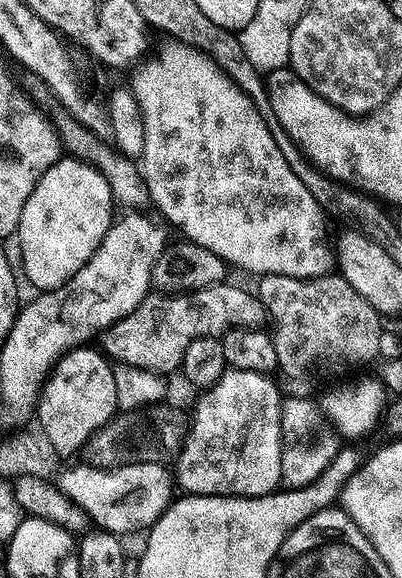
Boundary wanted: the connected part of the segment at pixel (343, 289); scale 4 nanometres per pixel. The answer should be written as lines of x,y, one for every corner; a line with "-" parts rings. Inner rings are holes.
265,273
258,281
258,296
271,297
269,317
272,322
276,321
273,340
280,370
303,373
306,369
316,369
319,373
343,373
381,353
381,335
385,332
381,315
353,291
342,275
304,279

